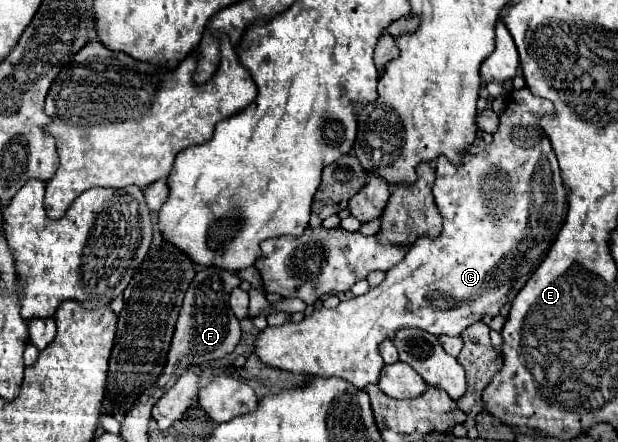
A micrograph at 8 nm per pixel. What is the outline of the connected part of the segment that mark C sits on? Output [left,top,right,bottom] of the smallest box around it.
[254,87,568,389]

